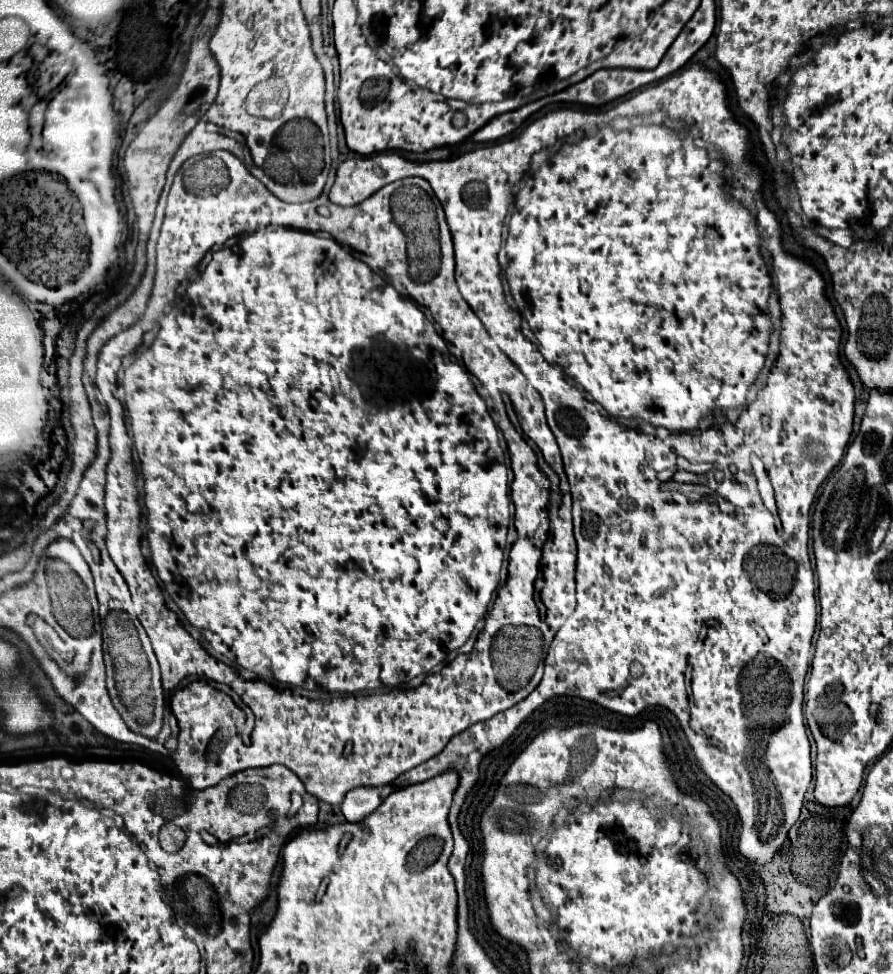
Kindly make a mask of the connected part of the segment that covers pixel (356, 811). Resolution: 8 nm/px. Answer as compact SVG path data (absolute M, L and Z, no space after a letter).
M356 788L342 802L342 814L348 822L360 822L384 802L384 788Z

